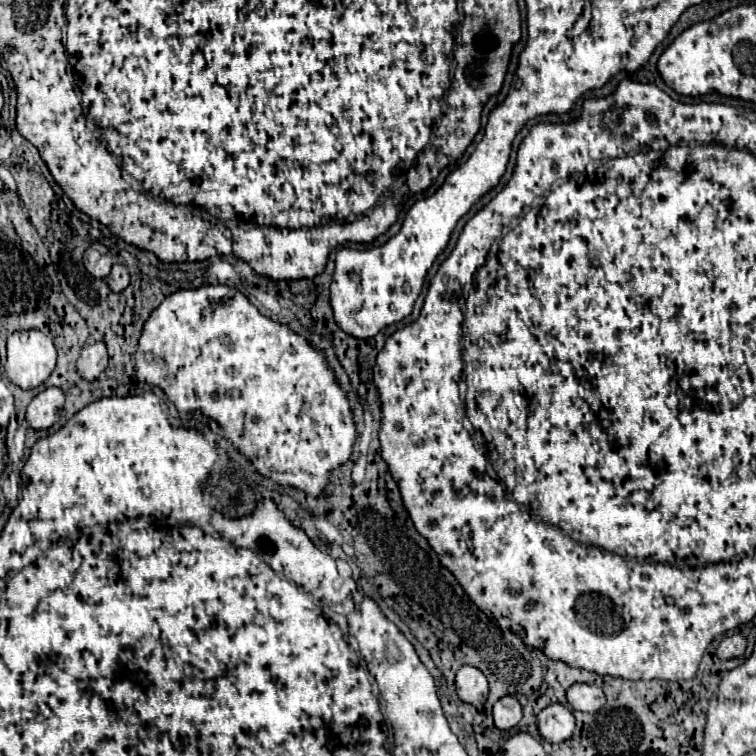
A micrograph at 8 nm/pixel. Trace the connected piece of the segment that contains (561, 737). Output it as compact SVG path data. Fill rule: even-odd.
M550 704L538 714L538 730L546 742L564 742L576 726L574 714L562 704Z

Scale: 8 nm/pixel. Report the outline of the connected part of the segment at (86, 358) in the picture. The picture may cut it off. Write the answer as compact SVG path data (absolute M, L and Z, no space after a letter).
M92 342L82 348L78 358L78 374L84 380L96 380L108 366L108 350L104 342Z

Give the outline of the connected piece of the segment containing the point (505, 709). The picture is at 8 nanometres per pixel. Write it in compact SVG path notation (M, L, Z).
M508 694L508 696L502 696L494 704L492 714L494 714L496 728L510 730L510 728L514 728L520 722L520 718L522 718L522 706L520 706L520 702L518 702L516 696Z

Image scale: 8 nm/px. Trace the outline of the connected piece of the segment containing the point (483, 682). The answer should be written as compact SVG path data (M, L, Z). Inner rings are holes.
M462 666L456 672L456 694L462 702L482 706L488 698L488 680L474 666Z

